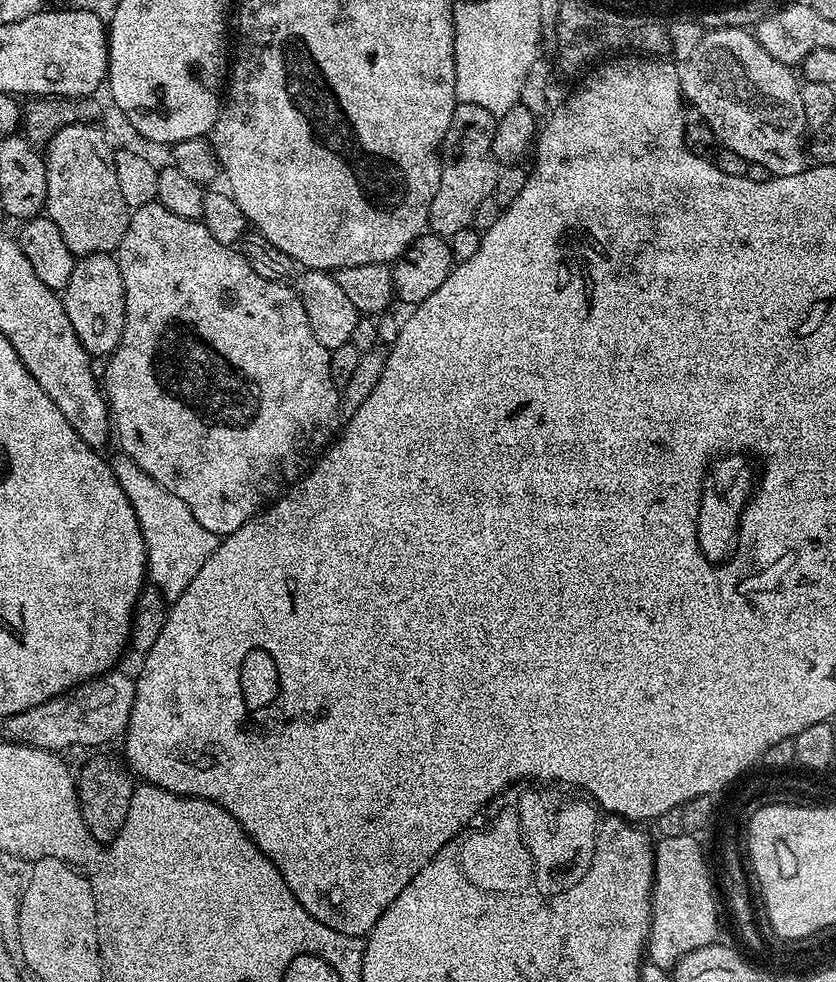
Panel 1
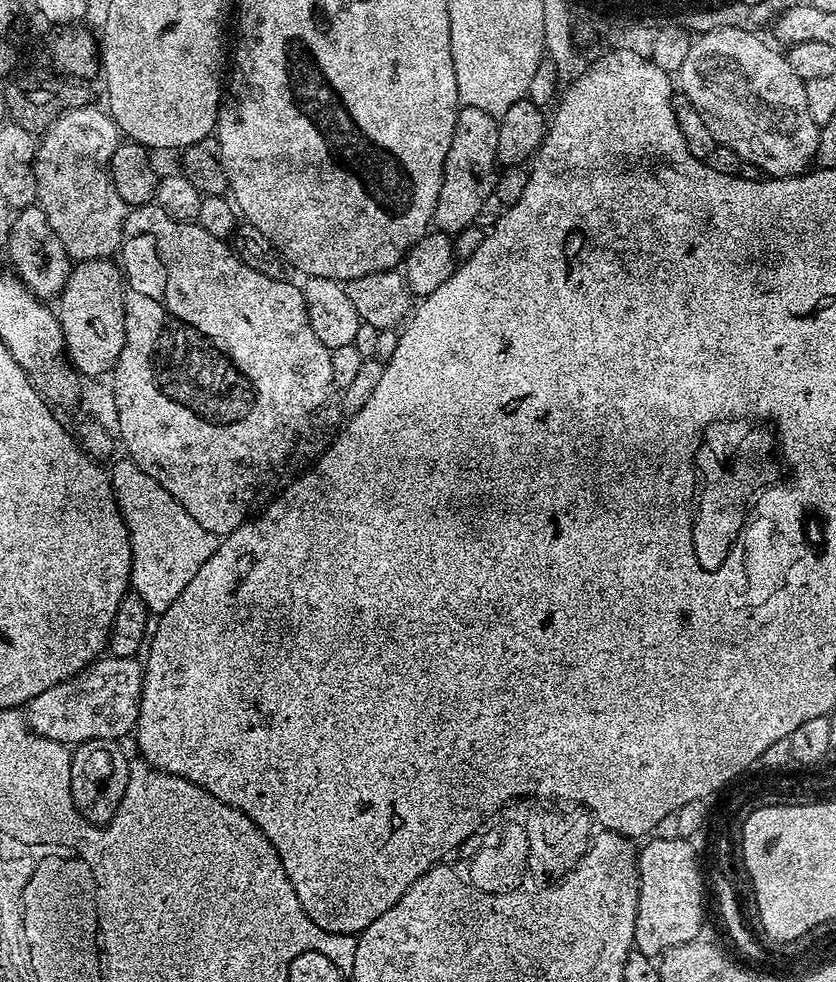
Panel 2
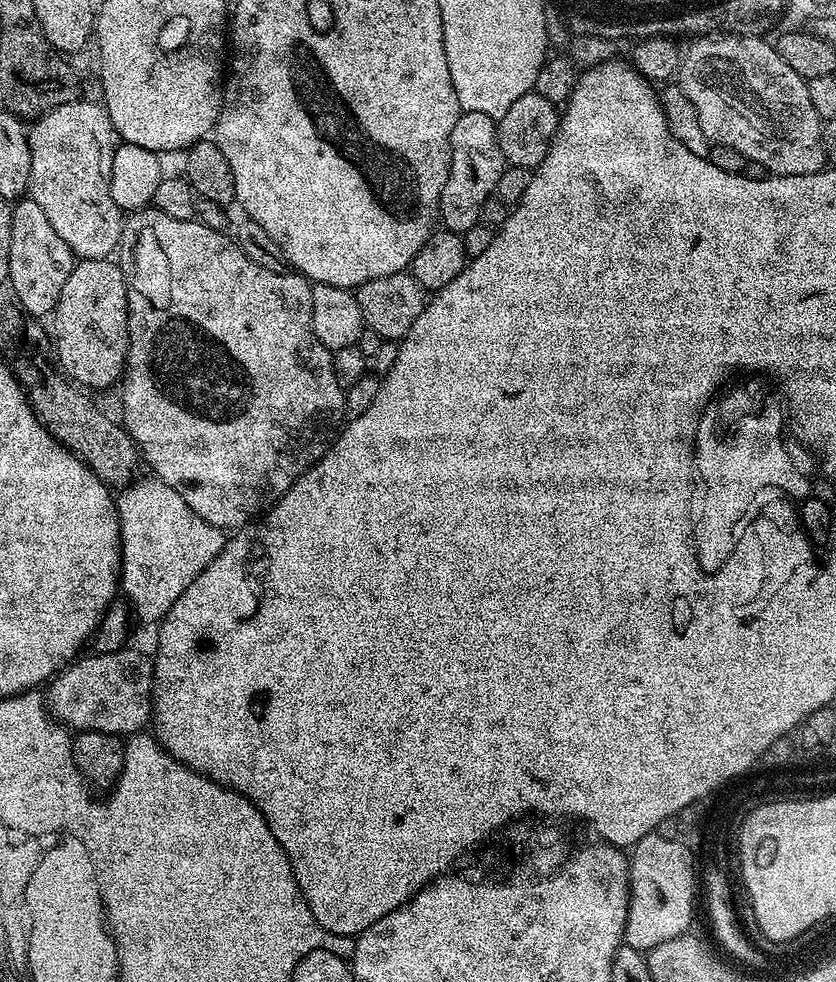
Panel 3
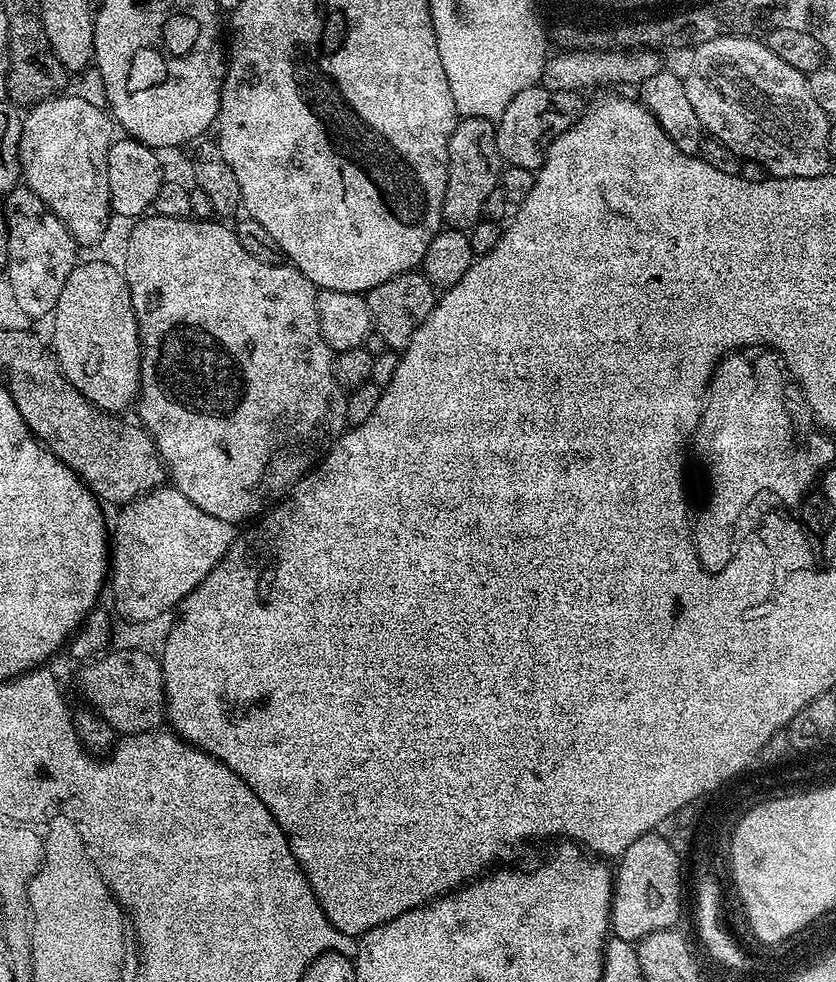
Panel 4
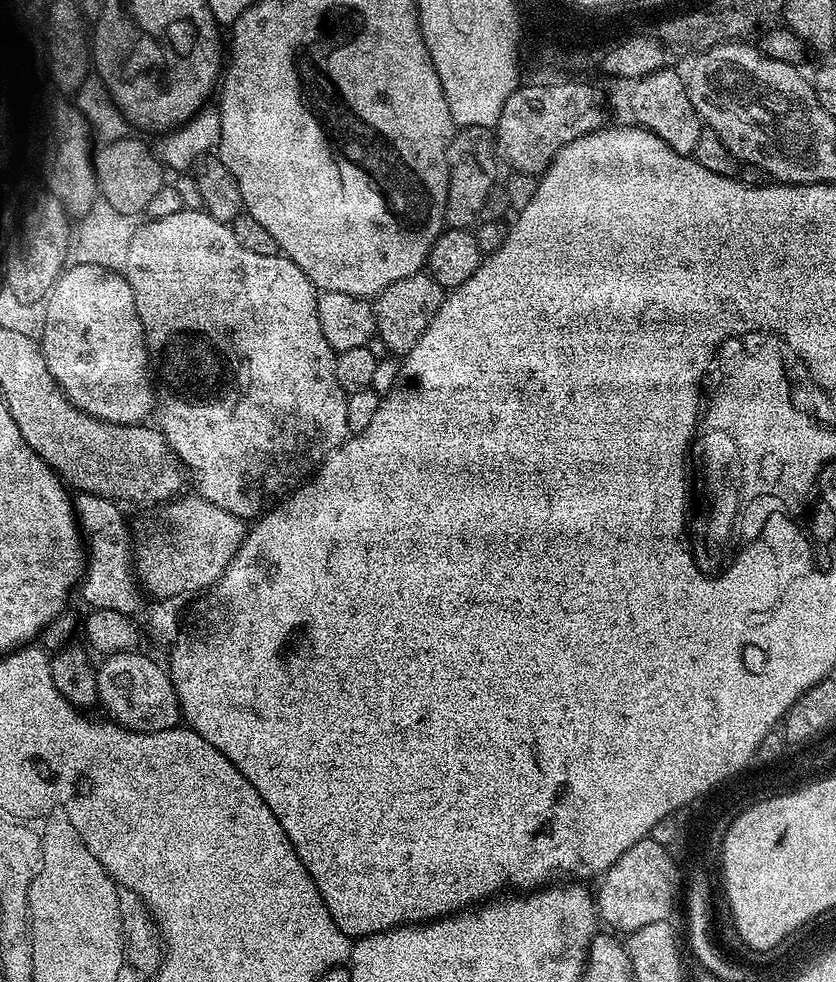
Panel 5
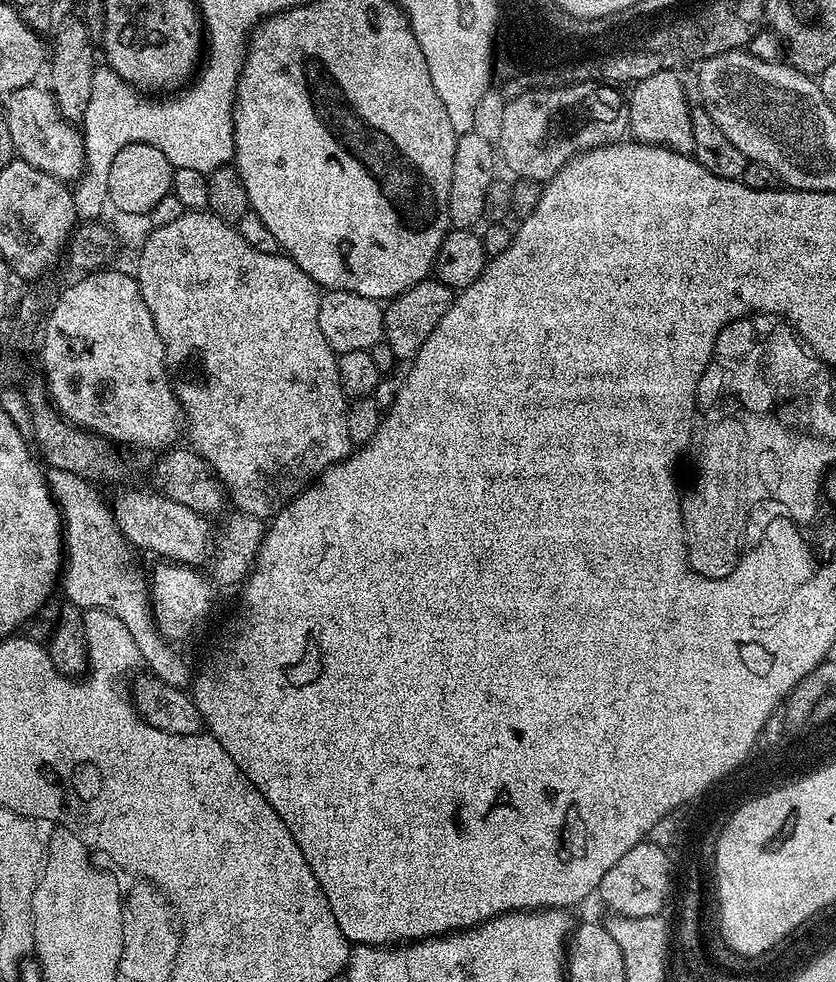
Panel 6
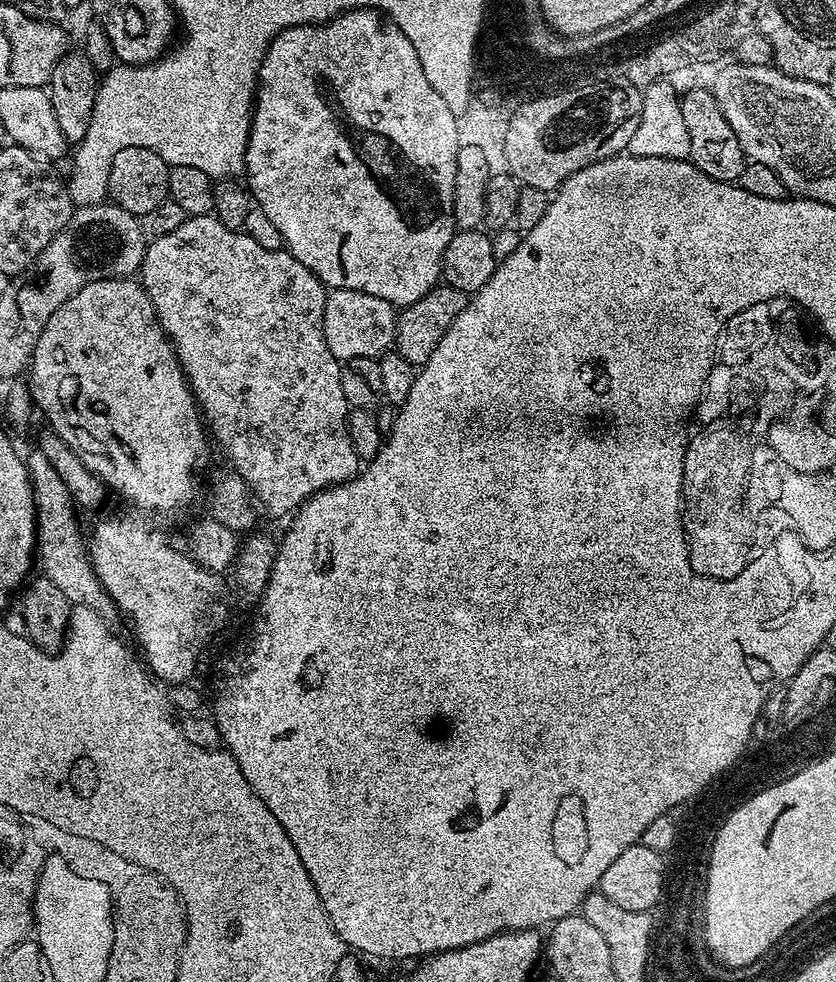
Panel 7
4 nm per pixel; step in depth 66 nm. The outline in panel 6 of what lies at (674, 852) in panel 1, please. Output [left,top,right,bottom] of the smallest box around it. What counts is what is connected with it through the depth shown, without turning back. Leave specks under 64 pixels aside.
[598,842,673,918]

